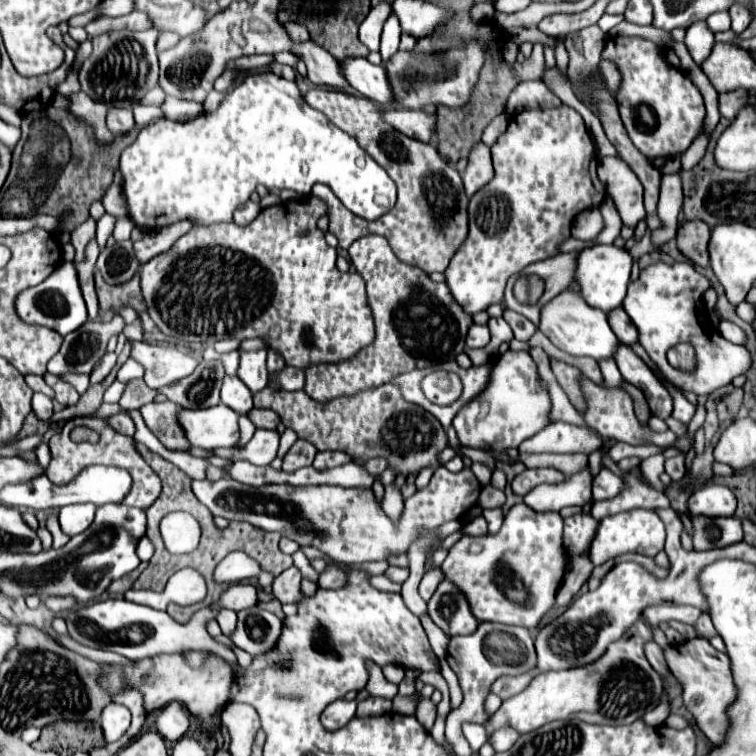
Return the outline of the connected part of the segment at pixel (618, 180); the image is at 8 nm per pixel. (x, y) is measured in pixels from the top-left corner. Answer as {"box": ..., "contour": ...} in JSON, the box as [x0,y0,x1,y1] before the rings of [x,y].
{"box":[599,157,647,227],"contour":[[[601,157],[599,179],[607,187],[607,195],[613,199],[625,225],[635,227],[647,213],[643,207],[643,187],[619,157]]]}

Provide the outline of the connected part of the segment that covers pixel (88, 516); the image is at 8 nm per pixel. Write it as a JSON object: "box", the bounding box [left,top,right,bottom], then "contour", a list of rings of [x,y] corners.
{"box":[59,503,95,535],"contour":[[[91,503],[89,505],[69,505],[59,509],[59,525],[67,535],[77,535],[85,531],[95,517],[95,509]]]}

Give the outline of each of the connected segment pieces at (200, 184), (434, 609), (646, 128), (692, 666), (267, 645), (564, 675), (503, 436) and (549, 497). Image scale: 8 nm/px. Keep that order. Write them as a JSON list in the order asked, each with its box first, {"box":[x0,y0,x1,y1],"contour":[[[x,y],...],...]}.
[{"box":[121,71,397,231],"contour":[[[261,71],[261,73],[247,73],[243,75],[241,83],[233,85],[233,91],[225,93],[225,99],[221,101],[221,105],[211,111],[211,113],[203,113],[199,115],[195,121],[189,123],[177,123],[177,121],[169,121],[169,119],[161,119],[159,123],[141,129],[141,133],[137,135],[137,139],[121,153],[121,175],[123,175],[123,195],[125,195],[125,203],[127,203],[127,215],[133,221],[133,225],[141,231],[151,231],[151,229],[163,229],[169,227],[177,221],[191,221],[193,225],[213,225],[213,223],[229,223],[233,219],[233,211],[237,207],[241,207],[245,201],[249,201],[251,193],[257,189],[257,185],[265,185],[267,189],[291,189],[297,191],[301,195],[309,195],[311,187],[315,183],[323,183],[329,185],[333,189],[333,193],[339,197],[339,201],[353,211],[357,217],[367,219],[367,221],[375,221],[379,219],[383,213],[387,213],[395,201],[397,201],[397,187],[393,183],[393,179],[383,171],[383,167],[377,161],[371,161],[369,155],[361,149],[361,145],[351,139],[349,133],[341,131],[337,125],[329,123],[329,119],[325,119],[325,115],[321,115],[321,111],[309,107],[303,99],[303,93],[299,91],[295,81],[287,81],[285,77],[279,77],[271,71]]]},{"box":[429,577,479,637],"contour":[[[443,577],[435,595],[429,601],[429,617],[449,637],[469,635],[479,625],[475,615],[469,611],[465,593],[461,593],[461,589],[447,577]]]},{"box":[603,37,705,159],"contour":[[[611,37],[603,49],[603,57],[615,61],[621,69],[623,81],[617,93],[617,107],[633,145],[649,159],[687,151],[691,141],[701,133],[705,119],[703,95],[693,81],[681,69],[669,65],[653,41],[641,37]]]},{"box":[665,639,737,745],"contour":[[[691,639],[683,645],[671,645],[665,649],[665,659],[675,675],[675,679],[683,685],[683,701],[685,707],[697,721],[697,727],[705,733],[705,737],[715,745],[723,745],[727,739],[727,731],[731,727],[731,719],[727,715],[729,705],[737,699],[737,687],[731,675],[731,659],[727,653],[717,651],[707,639]]]},{"box":[231,605,283,655],"contour":[[[253,605],[239,613],[239,623],[231,635],[231,641],[243,651],[259,655],[275,647],[281,625],[283,623],[277,615]]]},{"box":[487,621,661,733],"contour":[[[637,621],[619,641],[611,643],[605,655],[585,667],[567,671],[547,671],[537,675],[519,695],[505,699],[497,713],[491,715],[487,729],[509,725],[519,733],[529,733],[557,719],[567,719],[575,713],[597,711],[599,725],[629,725],[653,709],[661,699],[661,677],[645,659],[645,643],[653,641],[653,631],[647,623]]]},{"box":[453,351,549,451],"contour":[[[507,351],[493,367],[489,387],[453,419],[457,439],[465,447],[505,451],[541,431],[549,423],[549,393],[537,383],[537,365],[527,351]]]},{"box":[525,467,591,511],"contour":[[[591,467],[573,473],[559,485],[537,485],[525,503],[535,511],[561,511],[569,505],[585,505],[591,499]]]}]

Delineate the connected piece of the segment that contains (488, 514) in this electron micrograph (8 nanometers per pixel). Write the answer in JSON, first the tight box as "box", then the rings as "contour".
{"box":[483,507,503,534],"contour":[[[495,507],[495,509],[485,509],[483,511],[483,517],[487,519],[488,534],[496,534],[501,529],[501,523],[503,523],[503,509],[501,507]]]}

